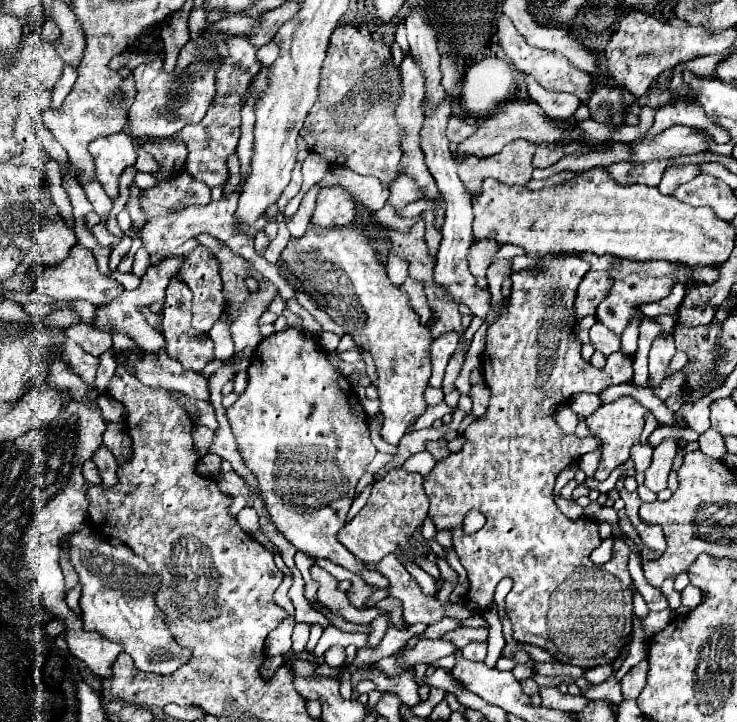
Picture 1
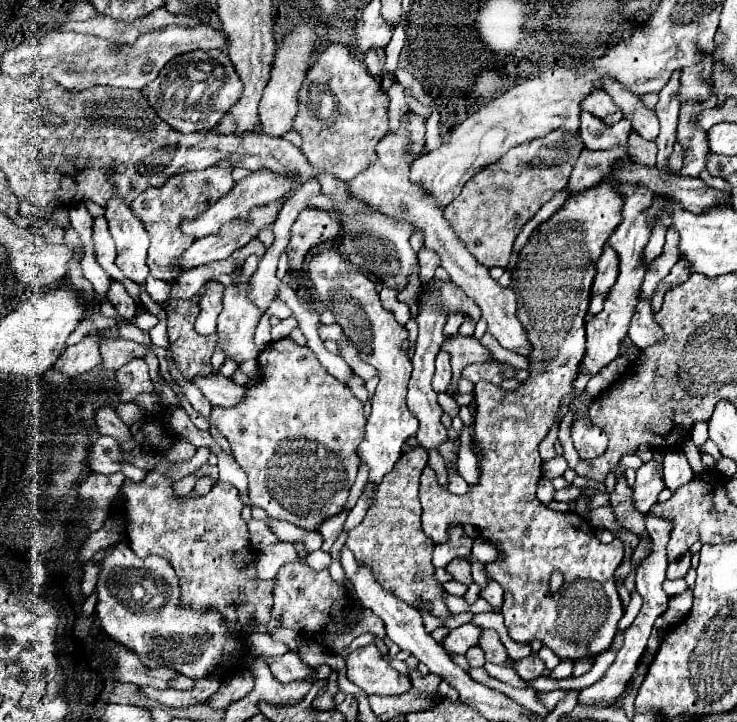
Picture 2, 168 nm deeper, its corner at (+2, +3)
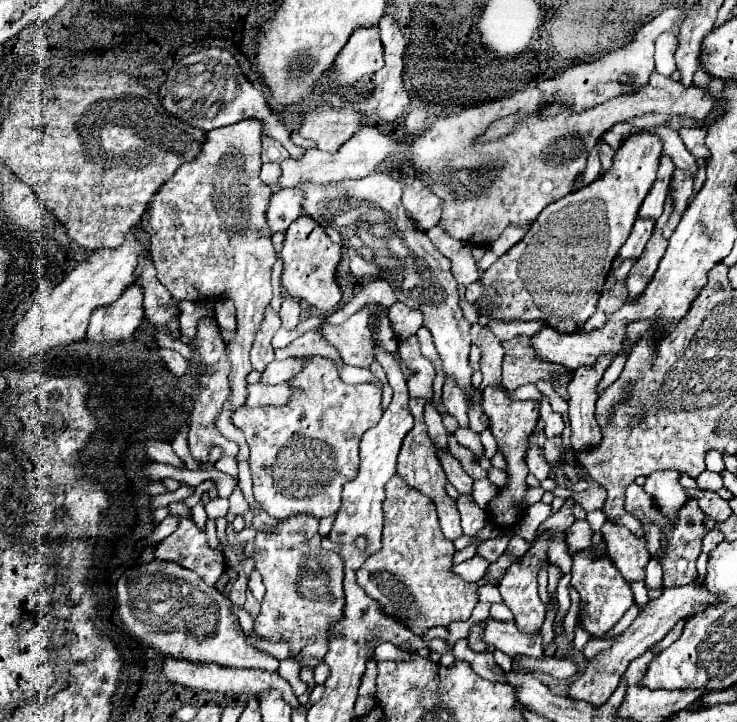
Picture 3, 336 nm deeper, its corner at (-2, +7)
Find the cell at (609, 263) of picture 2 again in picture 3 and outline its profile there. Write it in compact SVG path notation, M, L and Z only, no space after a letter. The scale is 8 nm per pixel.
M636 219L630 237L626 239L626 243L620 247L618 251L618 261L626 261L626 259L636 259L642 255L650 235L654 231L654 221L644 221L644 219Z

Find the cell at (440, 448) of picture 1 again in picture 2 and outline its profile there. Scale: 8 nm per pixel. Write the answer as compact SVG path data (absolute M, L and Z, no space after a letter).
M432 450L428 452L427 464L436 472L439 484L442 485L445 489L448 489L448 474L445 462L437 450Z

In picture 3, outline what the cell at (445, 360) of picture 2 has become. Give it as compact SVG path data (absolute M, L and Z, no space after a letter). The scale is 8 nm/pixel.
M450 375L444 379L442 391L444 391L442 401L444 401L448 413L454 415L460 425L468 425L468 405L466 405L466 399L462 399L462 391L458 391L458 387L454 387L454 379L450 379Z

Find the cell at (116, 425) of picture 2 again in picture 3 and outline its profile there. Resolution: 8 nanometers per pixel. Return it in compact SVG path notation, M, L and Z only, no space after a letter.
M144 439L142 447L146 451L146 455L152 461L160 461L160 463L168 463L168 465L178 465L178 467L186 467L184 461L172 451L172 447L166 441L158 441L158 439Z

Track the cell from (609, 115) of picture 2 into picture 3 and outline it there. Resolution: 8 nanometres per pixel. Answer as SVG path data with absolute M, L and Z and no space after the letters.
M622 123L622 125L616 125L616 127L610 127L610 131L606 131L606 135L602 135L602 139L612 147L612 149L618 149L620 143L626 139L626 135L632 131L632 125L630 123Z

